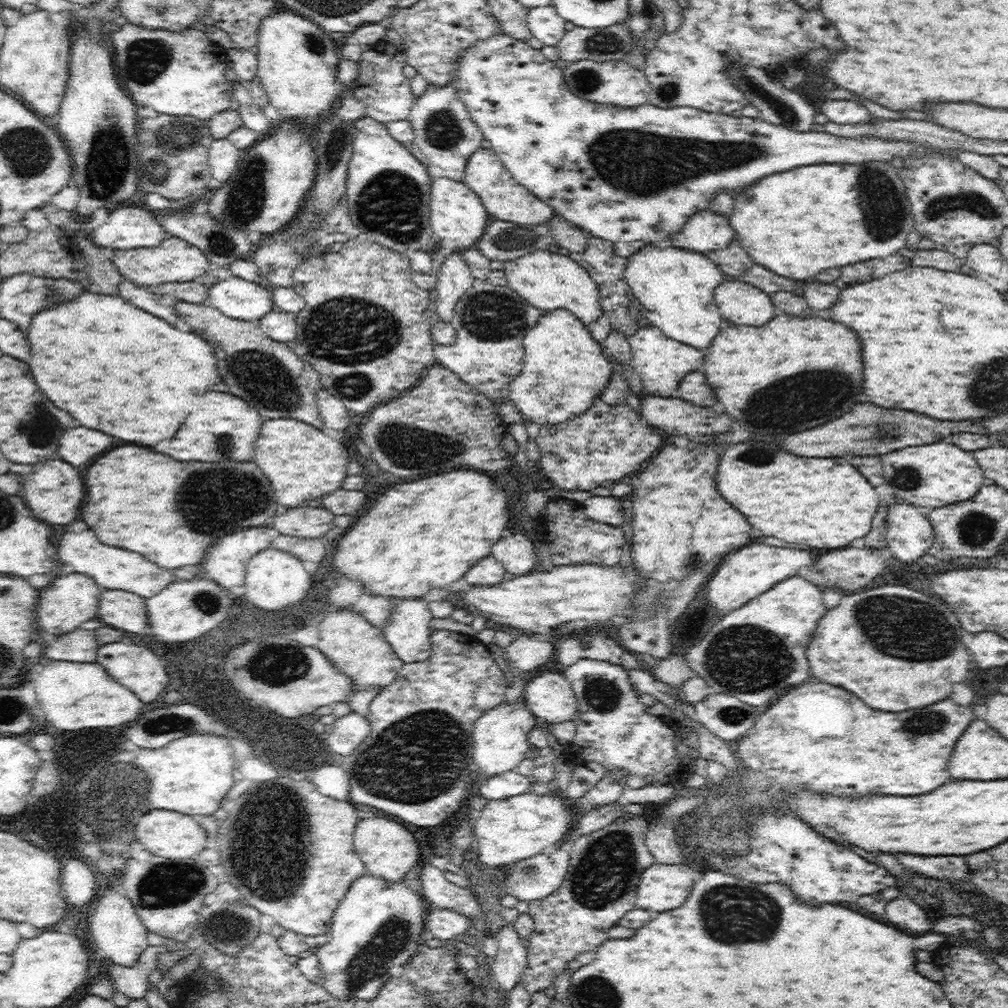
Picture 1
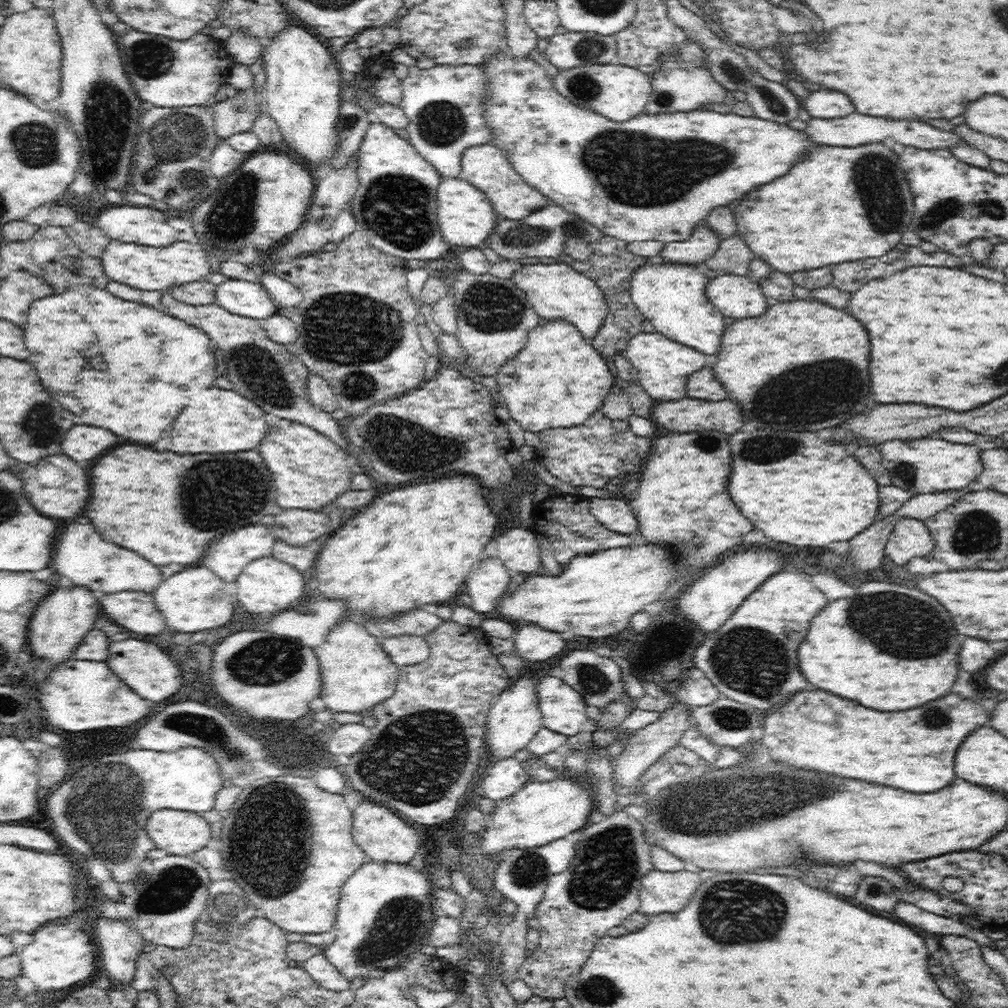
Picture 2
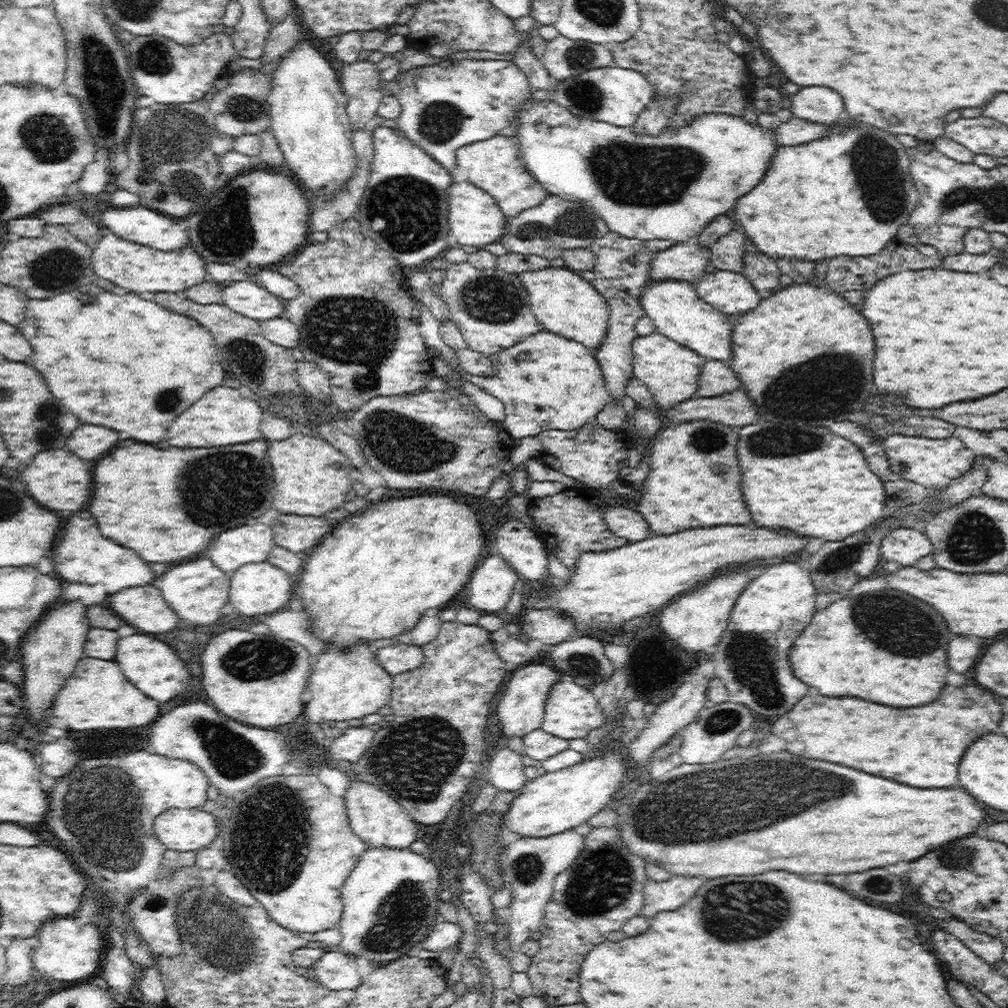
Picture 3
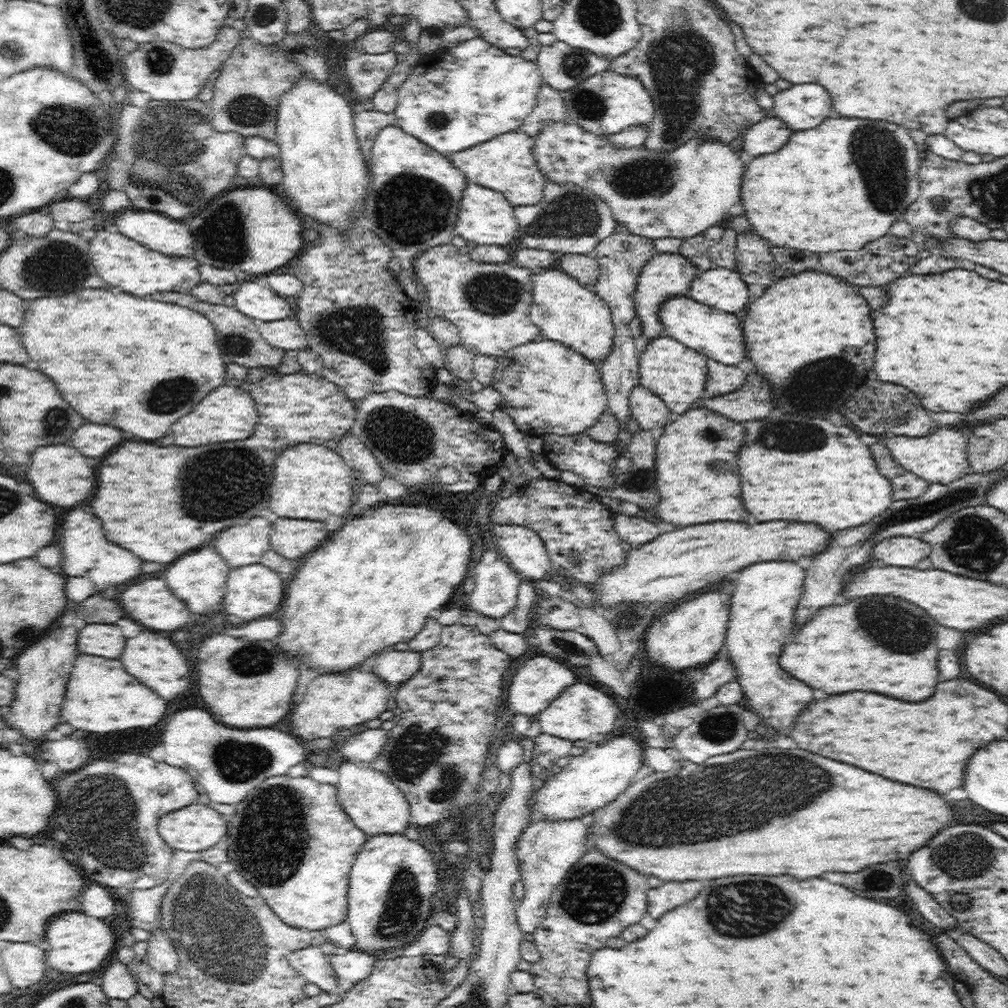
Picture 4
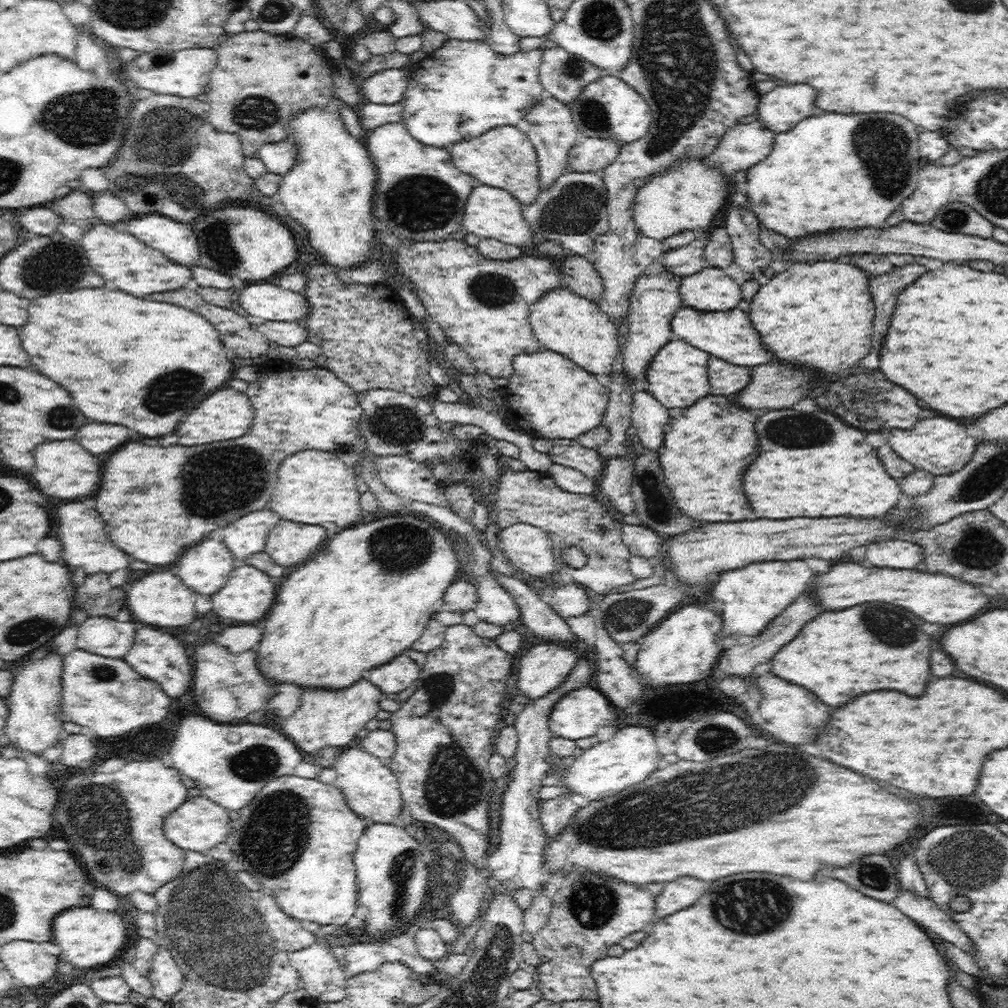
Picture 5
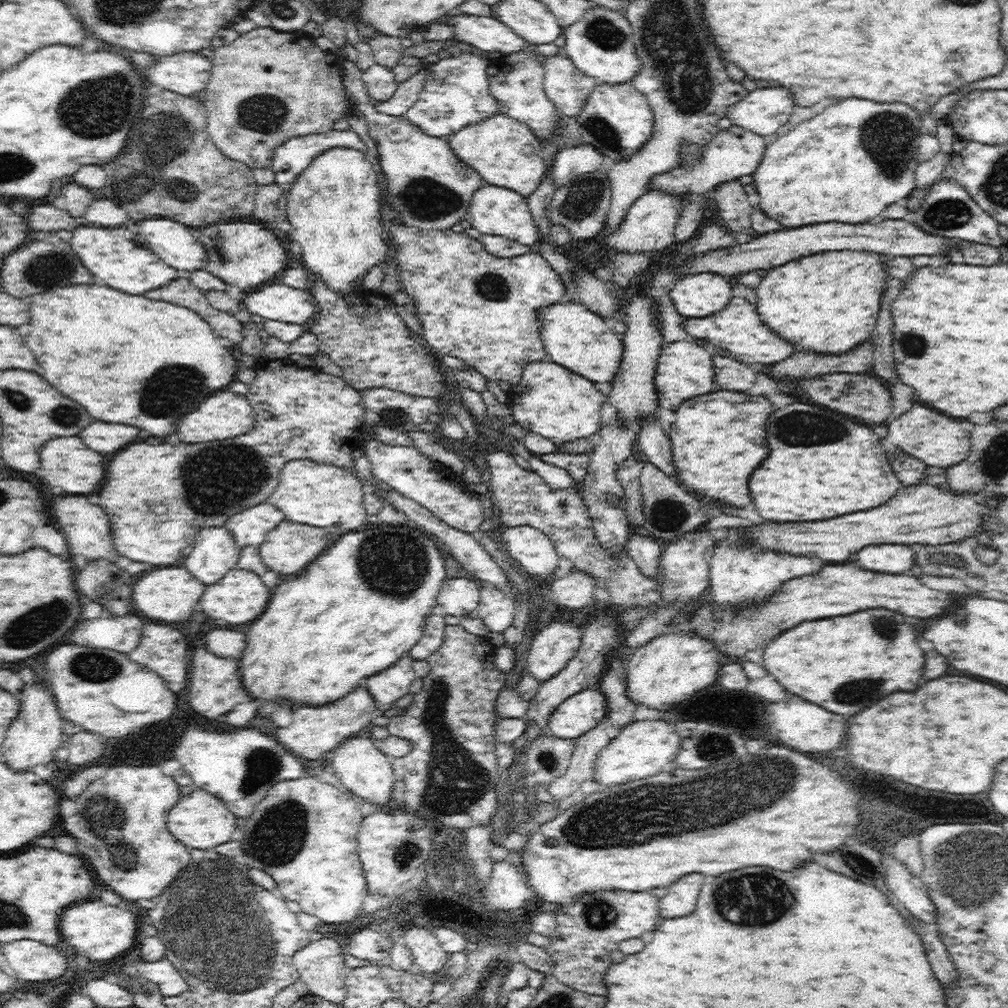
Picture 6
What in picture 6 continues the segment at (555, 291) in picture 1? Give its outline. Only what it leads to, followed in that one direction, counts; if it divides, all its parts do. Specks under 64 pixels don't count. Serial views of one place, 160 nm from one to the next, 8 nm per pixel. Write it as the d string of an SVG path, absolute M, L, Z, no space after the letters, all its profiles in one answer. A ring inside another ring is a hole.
M558 302L539 312L539 331L552 360L595 383L612 383L620 368L624 345L622 336L612 331L611 322L588 310L581 302Z

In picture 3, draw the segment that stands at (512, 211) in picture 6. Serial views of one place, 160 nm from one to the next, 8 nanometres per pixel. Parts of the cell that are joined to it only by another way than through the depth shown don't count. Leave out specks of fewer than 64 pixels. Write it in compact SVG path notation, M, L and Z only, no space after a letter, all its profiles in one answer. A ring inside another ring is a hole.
M471 181L452 182L448 189L448 200L449 233L447 241L450 246L461 244L463 248L472 250L476 247L481 248L485 244L498 242L506 228L508 218L504 216L493 196L478 188L478 185Z

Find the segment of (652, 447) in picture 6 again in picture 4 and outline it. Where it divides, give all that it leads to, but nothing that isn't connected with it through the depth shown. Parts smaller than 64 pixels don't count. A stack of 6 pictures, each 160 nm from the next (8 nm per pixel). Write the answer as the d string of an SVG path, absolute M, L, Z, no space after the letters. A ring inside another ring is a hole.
M640 384L630 393L629 408L644 430L660 432L671 420L672 412L668 405L654 391Z

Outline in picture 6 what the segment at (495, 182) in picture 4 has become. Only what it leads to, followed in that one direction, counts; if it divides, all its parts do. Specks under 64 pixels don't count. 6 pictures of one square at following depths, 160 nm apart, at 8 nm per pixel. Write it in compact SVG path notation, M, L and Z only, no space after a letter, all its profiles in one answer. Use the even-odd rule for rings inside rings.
M500 112L478 124L462 126L462 130L450 134L447 140L456 157L480 173L485 184L515 190L524 197L537 189L548 172L540 138L523 122Z

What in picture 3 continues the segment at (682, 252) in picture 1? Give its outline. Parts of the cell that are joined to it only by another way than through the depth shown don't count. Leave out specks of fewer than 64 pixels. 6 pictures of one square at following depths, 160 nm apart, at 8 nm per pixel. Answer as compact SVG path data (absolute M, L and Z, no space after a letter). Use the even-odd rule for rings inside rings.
M666 279L652 281L642 293L640 303L648 318L652 320L656 332L666 335L679 345L698 352L705 358L728 360L732 358L732 329L728 316L721 310L700 299L694 283Z

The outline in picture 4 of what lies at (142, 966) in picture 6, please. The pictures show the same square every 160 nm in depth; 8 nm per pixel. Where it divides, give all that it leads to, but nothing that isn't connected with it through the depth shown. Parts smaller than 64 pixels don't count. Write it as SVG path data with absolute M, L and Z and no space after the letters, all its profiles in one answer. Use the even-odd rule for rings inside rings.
M160 928L149 933L146 961L162 974L175 973L179 965L179 956L172 939Z

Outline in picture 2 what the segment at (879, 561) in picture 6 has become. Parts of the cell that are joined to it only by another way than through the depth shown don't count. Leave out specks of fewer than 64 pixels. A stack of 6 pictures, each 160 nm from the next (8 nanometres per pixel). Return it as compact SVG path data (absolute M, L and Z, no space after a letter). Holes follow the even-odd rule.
M902 518L894 524L891 538L886 543L885 554L898 566L905 566L919 556L930 557L935 542L924 521Z

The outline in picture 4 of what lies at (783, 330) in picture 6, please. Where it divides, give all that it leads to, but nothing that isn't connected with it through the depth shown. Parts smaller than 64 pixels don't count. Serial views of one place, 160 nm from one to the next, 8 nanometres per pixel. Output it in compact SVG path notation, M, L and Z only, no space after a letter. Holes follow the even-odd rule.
M804 270L800 274L786 274L781 279L775 279L760 298L749 304L742 324L748 358L756 366L756 372L762 374L772 384L775 407L784 414L828 418L830 412L840 411L852 398L852 393L856 392L856 388L872 368L876 336L870 318L870 308L858 290L854 290L841 278L826 272Z

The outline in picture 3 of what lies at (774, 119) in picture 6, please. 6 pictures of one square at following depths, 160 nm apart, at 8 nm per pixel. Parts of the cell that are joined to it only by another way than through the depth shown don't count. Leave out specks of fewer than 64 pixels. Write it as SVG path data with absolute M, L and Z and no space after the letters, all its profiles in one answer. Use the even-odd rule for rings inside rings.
M824 86L802 87L790 97L792 116L800 119L832 125L844 112L842 96Z

